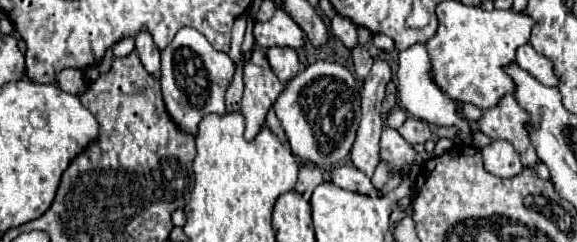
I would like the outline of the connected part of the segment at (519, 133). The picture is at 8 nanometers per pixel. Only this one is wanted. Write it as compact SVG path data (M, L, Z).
M506 94L496 108L484 110L484 116L478 124L480 132L492 140L502 138L510 142L518 152L524 168L534 168L540 164L534 146L530 144L530 136L526 136L526 110L514 100L512 94Z

